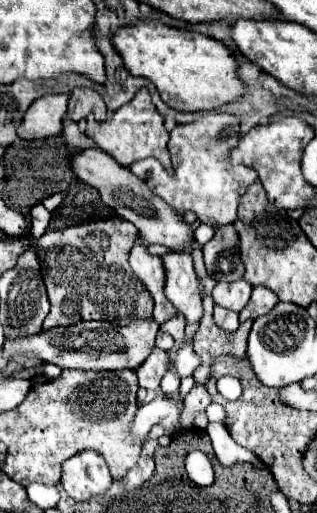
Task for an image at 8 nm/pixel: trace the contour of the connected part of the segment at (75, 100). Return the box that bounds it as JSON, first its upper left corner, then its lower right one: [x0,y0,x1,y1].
[68,88,108,122]

